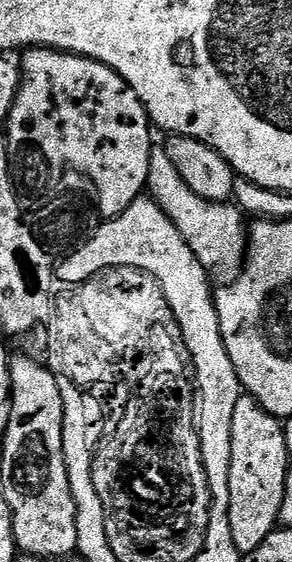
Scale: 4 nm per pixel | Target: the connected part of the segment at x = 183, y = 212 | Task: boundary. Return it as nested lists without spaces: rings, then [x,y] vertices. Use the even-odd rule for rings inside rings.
[[[153,152],[150,159],[150,175],[148,176],[147,192],[162,212],[168,216],[170,223],[178,229],[190,251],[198,254],[201,263],[217,269],[220,273],[241,272],[247,252],[247,230],[245,214],[234,203],[206,201],[194,195],[190,187],[178,175],[174,163],[170,163],[167,152]]]

